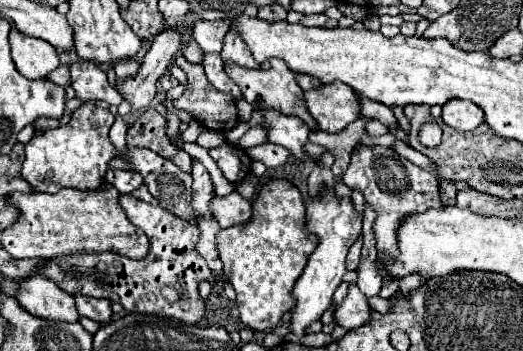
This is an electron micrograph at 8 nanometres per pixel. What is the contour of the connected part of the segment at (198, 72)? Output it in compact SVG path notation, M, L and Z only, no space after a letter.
M180 54L176 56L174 62L188 76L186 90L174 102L174 108L186 110L188 114L192 114L192 118L196 118L208 130L220 130L220 132L232 130L238 124L236 100L230 94L216 90L208 82L202 64L190 64Z

